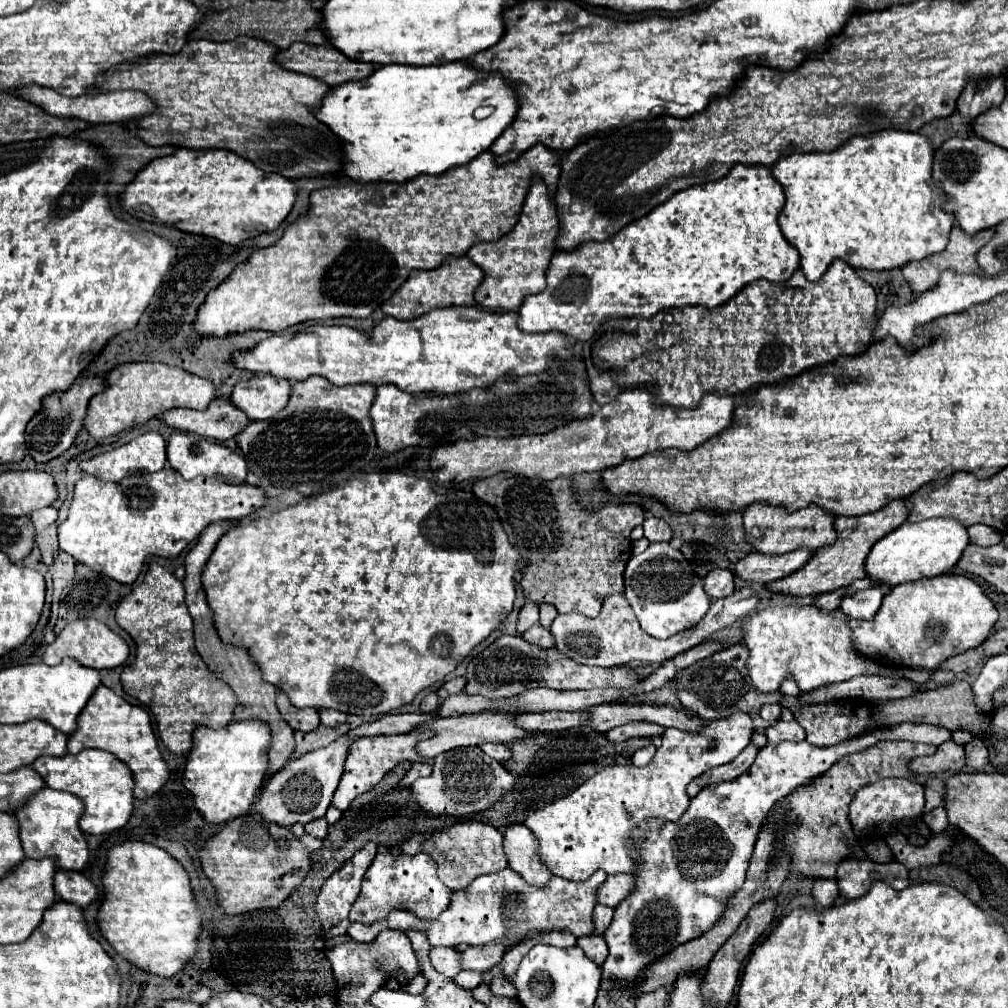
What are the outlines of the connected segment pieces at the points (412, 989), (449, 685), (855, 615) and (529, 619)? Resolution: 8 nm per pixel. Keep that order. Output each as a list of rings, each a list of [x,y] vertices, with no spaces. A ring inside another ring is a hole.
[[[418,975],[413,980],[411,980],[406,986],[402,989],[408,993],[417,995],[421,994],[427,986],[427,981],[422,975]]]
[[[453,677],[449,681],[443,683],[443,687],[437,691],[437,695],[441,699],[447,699],[449,695],[457,695],[457,693],[463,693],[465,691],[465,685],[467,685],[467,679],[465,677]]]
[[[867,589],[867,591],[859,591],[855,595],[849,595],[849,597],[843,597],[839,609],[849,615],[851,619],[865,619],[865,621],[871,621],[881,603],[883,603],[883,589]]]
[[[527,601],[519,613],[519,621],[517,621],[517,631],[525,633],[527,629],[531,629],[533,625],[539,623],[539,605]]]

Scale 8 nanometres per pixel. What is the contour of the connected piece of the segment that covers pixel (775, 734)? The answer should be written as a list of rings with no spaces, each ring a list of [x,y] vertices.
[[[777,721],[775,725],[771,725],[771,729],[767,729],[767,739],[771,743],[779,743],[779,741],[805,741],[805,729],[791,721]]]

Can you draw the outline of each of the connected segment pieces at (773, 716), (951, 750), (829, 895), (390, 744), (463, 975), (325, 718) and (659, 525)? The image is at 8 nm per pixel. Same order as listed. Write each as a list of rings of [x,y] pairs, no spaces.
[[[767,703],[761,707],[759,715],[765,719],[765,721],[777,721],[779,719],[779,713],[781,713],[781,705],[779,703]]]
[[[945,741],[937,747],[937,753],[931,757],[915,757],[909,761],[909,769],[913,773],[931,775],[939,771],[959,771],[965,767],[965,751],[955,741]]]
[[[815,879],[815,883],[813,883],[813,897],[815,897],[815,901],[821,907],[833,905],[837,895],[839,895],[837,879]]]
[[[413,729],[411,733],[407,735],[379,735],[379,737],[363,737],[363,739],[357,739],[355,745],[351,745],[349,749],[349,755],[347,755],[347,761],[345,761],[345,771],[343,771],[343,777],[341,777],[341,783],[335,791],[335,797],[333,797],[333,807],[337,807],[339,811],[347,811],[351,801],[361,795],[361,793],[367,793],[371,791],[387,771],[391,771],[399,761],[423,761],[423,763],[429,763],[433,765],[433,759],[423,759],[415,753],[415,745],[419,739],[425,739],[425,737],[431,737],[429,731],[419,731],[419,729]]]
[[[461,971],[453,980],[457,985],[466,989],[474,989],[483,979],[483,973],[475,973],[471,971]]]
[[[323,709],[323,711],[319,711],[319,717],[321,717],[321,723],[329,725],[329,727],[335,727],[335,725],[341,725],[347,721],[347,715],[339,713],[335,709]]]
[[[647,517],[643,521],[643,529],[645,529],[645,537],[649,541],[671,541],[673,539],[671,527],[659,517]]]

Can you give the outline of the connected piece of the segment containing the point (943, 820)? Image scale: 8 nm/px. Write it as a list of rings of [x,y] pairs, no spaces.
[[[935,807],[931,813],[925,813],[925,815],[923,815],[923,821],[927,823],[927,827],[929,827],[933,833],[943,831],[943,829],[949,825],[949,821],[947,821],[947,811],[945,811],[943,807]]]

